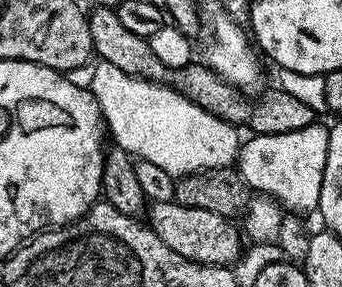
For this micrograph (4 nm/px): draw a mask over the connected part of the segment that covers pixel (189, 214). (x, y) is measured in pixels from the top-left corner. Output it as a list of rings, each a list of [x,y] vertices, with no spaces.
[[[171,200],[169,202],[150,202],[148,206],[148,214],[150,210],[149,229],[154,231],[155,239],[163,242],[168,248],[172,248],[172,252],[176,252],[180,256],[184,256],[193,262],[203,262],[209,266],[230,266],[238,258],[238,253],[242,250],[243,235],[240,233],[239,227],[234,226],[229,217],[225,214],[217,214],[216,212],[204,212],[204,208],[188,208],[180,206],[177,202]]]

